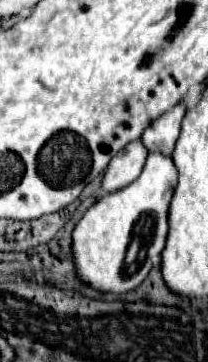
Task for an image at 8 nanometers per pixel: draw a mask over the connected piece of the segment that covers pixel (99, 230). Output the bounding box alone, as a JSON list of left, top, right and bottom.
[73,153,179,293]

